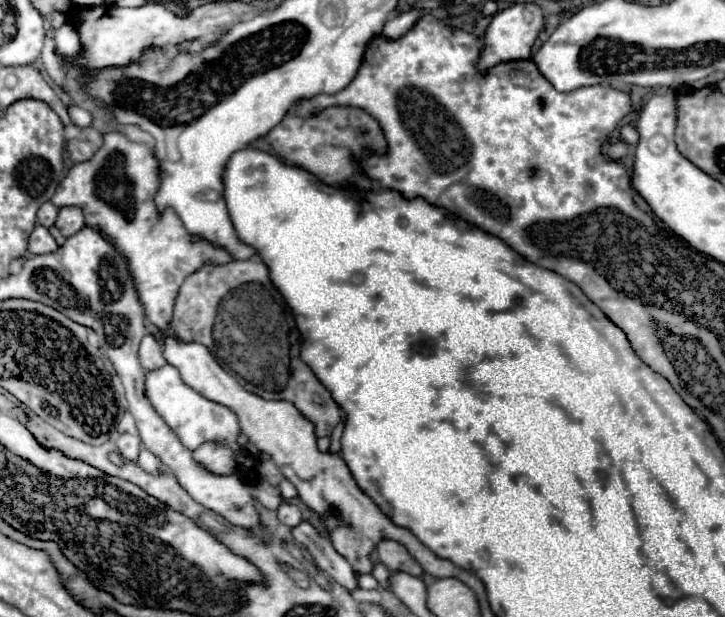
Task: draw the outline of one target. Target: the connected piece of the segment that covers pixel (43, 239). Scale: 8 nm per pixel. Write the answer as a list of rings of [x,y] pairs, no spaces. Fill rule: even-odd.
[[[35,225],[31,237],[29,237],[29,253],[33,255],[43,255],[43,253],[53,253],[57,249],[55,239],[51,237],[49,229],[43,225]]]

